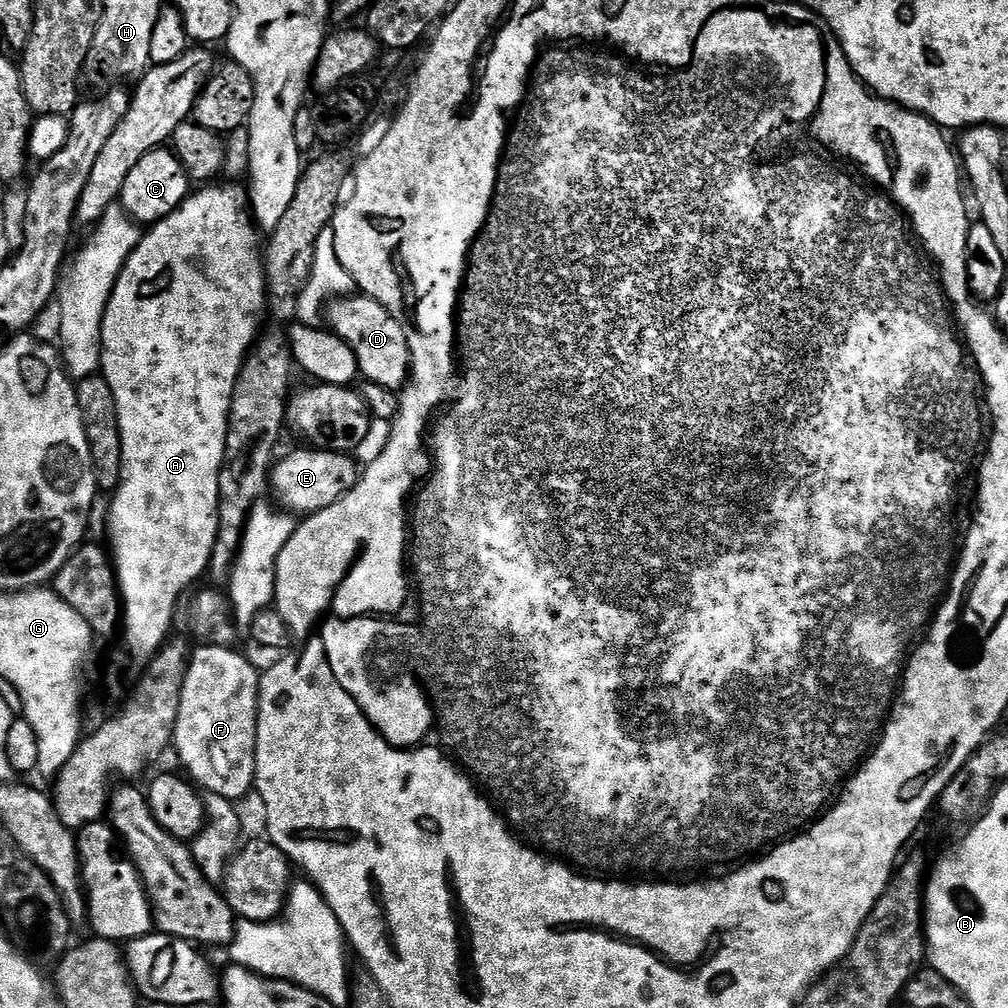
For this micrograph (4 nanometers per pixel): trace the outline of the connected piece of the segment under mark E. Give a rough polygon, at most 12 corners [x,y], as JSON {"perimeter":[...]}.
{"perimeter":[[292,452],[270,473],[289,514],[329,508],[358,479],[351,455]]}

